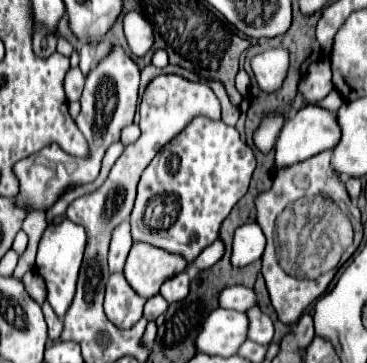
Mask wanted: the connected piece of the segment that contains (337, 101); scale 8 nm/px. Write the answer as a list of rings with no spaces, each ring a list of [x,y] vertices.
[[[334,88],[327,96],[325,96],[325,100],[319,100],[319,102],[315,102],[315,106],[319,106],[319,108],[325,108],[325,110],[328,110],[331,113],[336,113],[343,102],[343,97]]]

